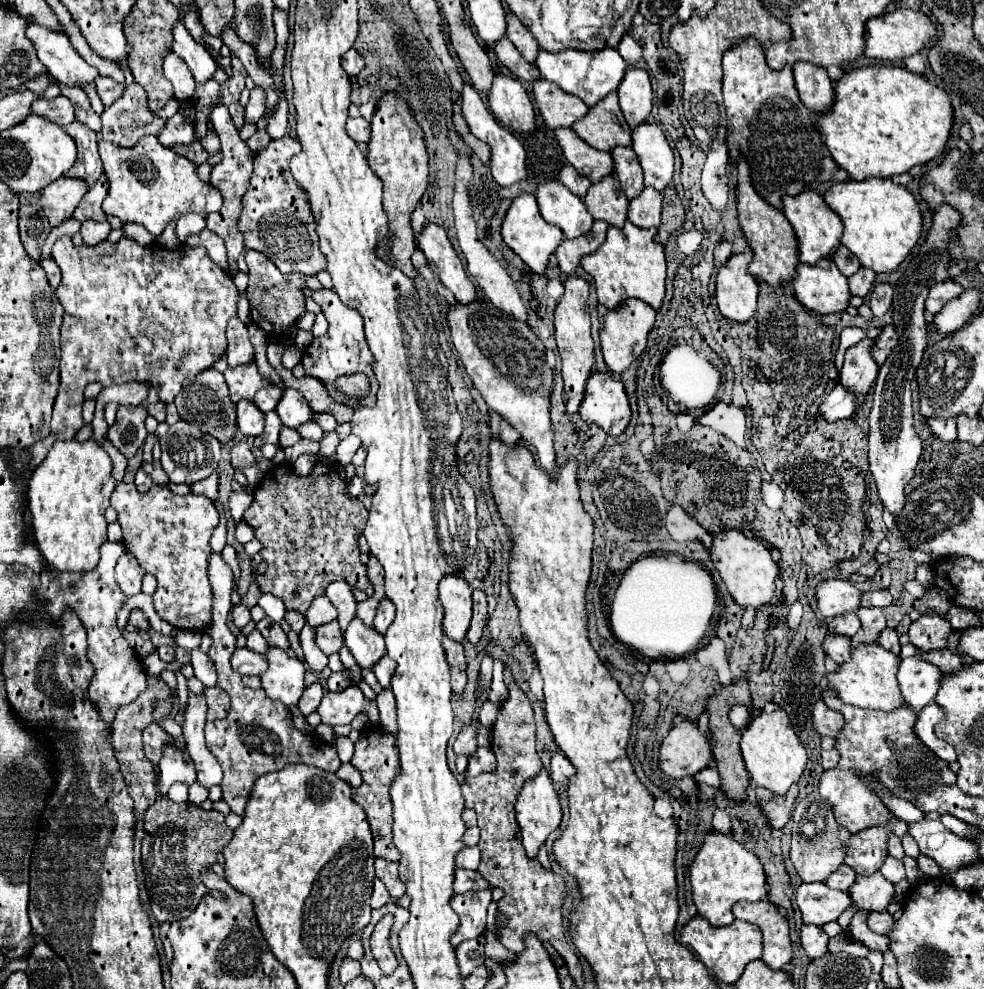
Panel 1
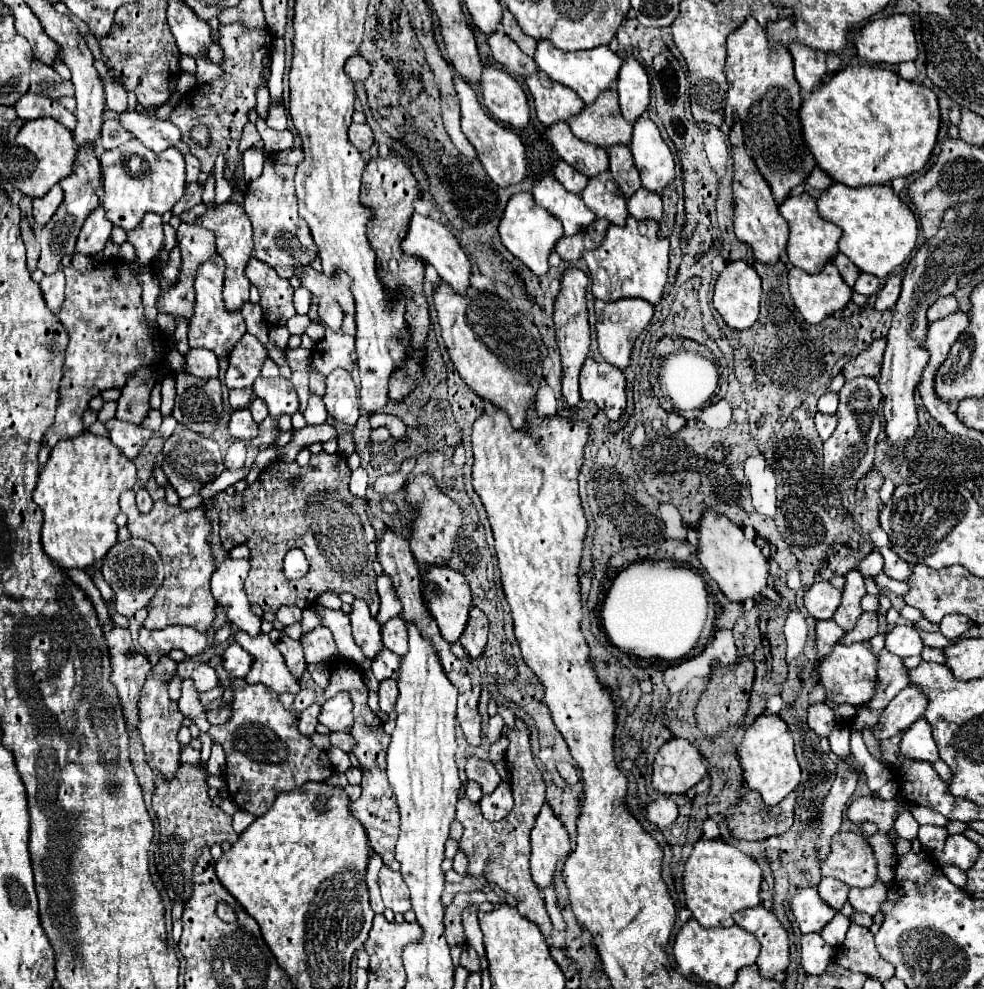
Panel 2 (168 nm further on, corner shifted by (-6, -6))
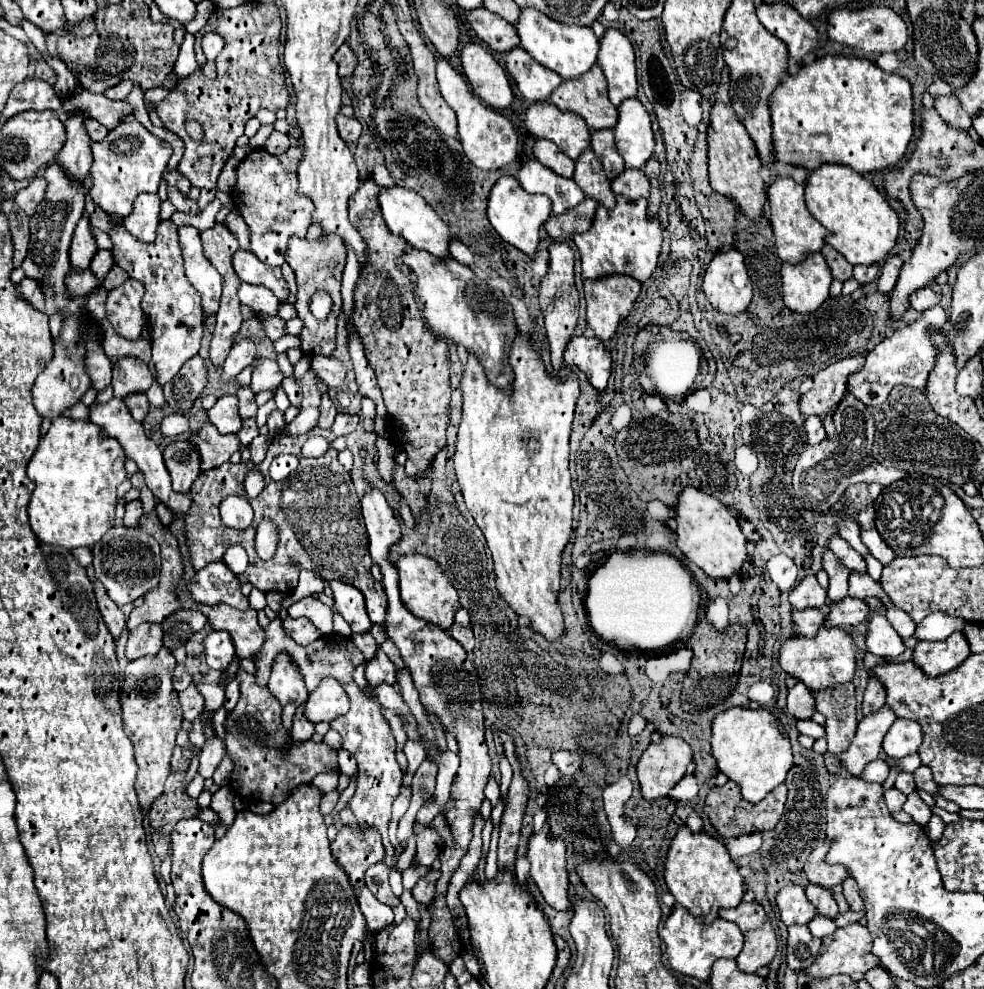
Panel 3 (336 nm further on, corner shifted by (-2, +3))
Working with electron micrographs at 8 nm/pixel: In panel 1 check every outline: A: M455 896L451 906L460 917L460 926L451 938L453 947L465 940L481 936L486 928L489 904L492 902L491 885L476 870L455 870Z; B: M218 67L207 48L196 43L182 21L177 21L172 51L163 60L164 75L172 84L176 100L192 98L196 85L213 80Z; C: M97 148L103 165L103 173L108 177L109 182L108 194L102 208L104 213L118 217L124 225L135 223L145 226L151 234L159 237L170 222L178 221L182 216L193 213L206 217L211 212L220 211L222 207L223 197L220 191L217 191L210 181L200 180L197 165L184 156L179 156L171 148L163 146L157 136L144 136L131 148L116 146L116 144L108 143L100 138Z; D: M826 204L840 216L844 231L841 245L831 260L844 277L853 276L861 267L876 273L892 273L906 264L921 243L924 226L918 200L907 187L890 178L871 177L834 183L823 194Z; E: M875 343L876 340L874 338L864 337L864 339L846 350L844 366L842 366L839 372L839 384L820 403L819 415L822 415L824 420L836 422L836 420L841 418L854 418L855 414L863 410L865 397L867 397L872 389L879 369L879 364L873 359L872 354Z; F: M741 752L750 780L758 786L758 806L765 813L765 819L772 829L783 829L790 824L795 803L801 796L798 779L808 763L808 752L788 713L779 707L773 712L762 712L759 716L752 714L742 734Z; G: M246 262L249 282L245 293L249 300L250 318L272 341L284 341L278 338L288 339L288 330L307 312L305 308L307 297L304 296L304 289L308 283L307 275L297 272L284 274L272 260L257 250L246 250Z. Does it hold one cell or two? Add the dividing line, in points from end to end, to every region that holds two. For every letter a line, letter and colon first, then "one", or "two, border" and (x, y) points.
A: two, border (490, 889), (469, 890), (455, 894)
B: two, border (171, 51), (185, 63), (196, 84)
C: one
D: two, border (841, 245), (843, 244), (856, 257), (861, 266)
E: two, border (839, 382), (857, 401), (853, 409), (854, 414)
F: two, border (797, 783), (795, 782), (782, 794), (776, 794), (764, 787), (758, 787)
G: one

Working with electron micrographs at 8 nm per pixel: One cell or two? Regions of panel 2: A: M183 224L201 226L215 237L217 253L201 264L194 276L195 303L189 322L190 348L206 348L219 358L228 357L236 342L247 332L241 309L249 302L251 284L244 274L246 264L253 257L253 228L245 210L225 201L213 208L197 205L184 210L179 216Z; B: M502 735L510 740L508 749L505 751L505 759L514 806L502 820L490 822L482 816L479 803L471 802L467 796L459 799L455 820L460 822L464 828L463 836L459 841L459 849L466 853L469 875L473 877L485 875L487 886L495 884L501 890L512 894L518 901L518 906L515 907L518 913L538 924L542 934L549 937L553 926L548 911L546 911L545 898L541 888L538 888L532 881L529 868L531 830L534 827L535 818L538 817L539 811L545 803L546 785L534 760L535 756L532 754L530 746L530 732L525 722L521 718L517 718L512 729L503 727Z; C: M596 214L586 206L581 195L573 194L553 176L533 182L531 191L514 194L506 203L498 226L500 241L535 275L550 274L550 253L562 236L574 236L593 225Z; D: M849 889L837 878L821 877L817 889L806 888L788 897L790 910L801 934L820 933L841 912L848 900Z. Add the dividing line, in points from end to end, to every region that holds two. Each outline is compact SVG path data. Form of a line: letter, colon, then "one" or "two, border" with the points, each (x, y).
A: two, border (216, 253), (222, 258), (224, 263), (222, 298), (225, 307), (230, 311), (240, 311)
B: one
C: two, border (531, 191), (533, 198), (562, 224), (565, 235)
D: two, border (817, 889), (818, 895), (837, 912)

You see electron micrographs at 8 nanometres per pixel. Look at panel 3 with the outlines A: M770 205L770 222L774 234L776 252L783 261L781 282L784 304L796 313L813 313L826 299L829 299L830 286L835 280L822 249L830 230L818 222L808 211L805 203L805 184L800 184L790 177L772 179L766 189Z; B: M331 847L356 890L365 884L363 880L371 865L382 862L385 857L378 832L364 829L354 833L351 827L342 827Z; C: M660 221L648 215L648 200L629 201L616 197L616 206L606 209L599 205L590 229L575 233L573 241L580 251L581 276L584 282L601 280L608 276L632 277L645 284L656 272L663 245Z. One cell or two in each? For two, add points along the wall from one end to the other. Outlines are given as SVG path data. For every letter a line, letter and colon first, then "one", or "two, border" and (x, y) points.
A: two, border (821, 252), (814, 252), (798, 263), (783, 262)
B: one
C: one

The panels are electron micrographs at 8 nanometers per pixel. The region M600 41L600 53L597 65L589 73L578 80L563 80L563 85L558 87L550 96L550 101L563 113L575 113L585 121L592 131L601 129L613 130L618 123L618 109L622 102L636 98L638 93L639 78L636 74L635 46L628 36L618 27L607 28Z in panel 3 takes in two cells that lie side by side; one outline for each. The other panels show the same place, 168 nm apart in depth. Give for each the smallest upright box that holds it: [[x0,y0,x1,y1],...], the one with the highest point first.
[[597,26,638,108],[550,65,618,132]]

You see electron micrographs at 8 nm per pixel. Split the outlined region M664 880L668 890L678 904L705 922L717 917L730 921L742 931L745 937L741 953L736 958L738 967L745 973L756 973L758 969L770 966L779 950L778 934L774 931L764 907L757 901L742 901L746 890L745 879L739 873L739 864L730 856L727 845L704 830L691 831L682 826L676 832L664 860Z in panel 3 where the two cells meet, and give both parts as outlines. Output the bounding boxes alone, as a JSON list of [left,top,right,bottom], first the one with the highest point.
[[664,826,746,922],[718,901,779,973]]

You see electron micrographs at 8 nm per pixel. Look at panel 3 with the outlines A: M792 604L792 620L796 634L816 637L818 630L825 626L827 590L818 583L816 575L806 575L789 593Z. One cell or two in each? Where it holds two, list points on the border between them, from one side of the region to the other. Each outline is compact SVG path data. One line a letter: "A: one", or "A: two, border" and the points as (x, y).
A: two, border (823, 608), (809, 607), (793, 610)

